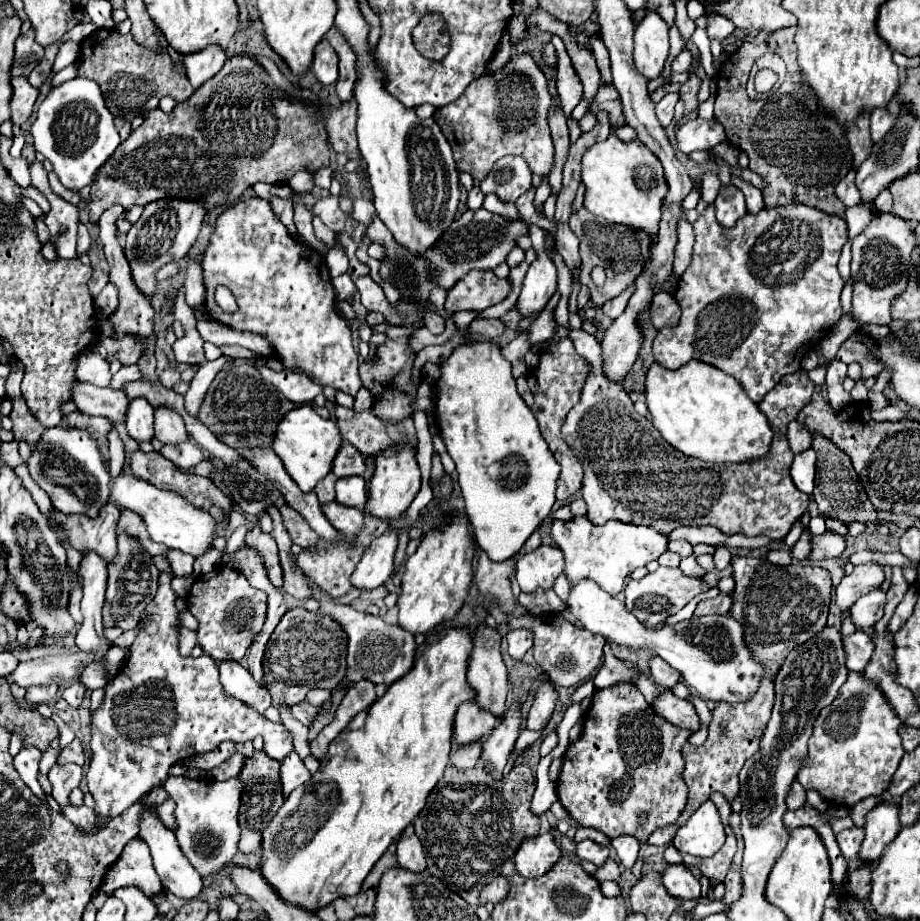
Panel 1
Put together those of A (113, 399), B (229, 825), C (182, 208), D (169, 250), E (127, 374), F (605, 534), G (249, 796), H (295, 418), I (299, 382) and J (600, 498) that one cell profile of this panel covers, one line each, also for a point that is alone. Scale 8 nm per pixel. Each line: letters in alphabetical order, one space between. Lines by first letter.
A
B
C D
E
F
G
H
I
J

